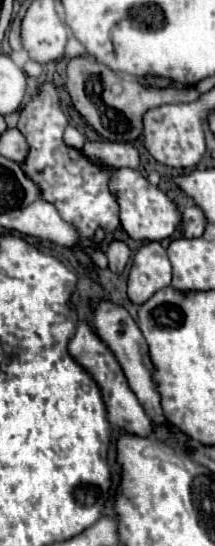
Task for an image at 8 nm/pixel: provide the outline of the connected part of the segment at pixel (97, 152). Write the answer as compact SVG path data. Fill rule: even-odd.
M85 142L83 154L115 168L137 170L141 164L139 150L129 142Z

